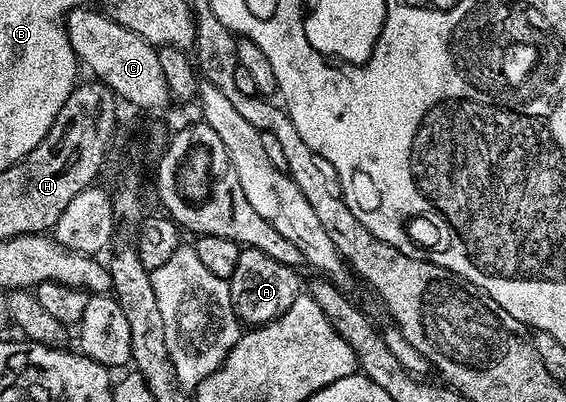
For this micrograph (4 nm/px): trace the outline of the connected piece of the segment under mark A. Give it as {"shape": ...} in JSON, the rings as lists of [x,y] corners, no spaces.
{"shape":[[[241,248],[238,263],[234,266],[234,275],[227,281],[230,303],[238,320],[248,327],[259,327],[270,321],[277,321],[301,296],[302,289],[296,272],[293,266],[275,261],[261,249]]]}

